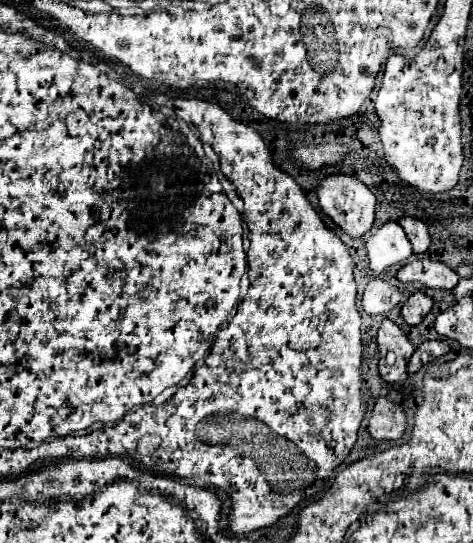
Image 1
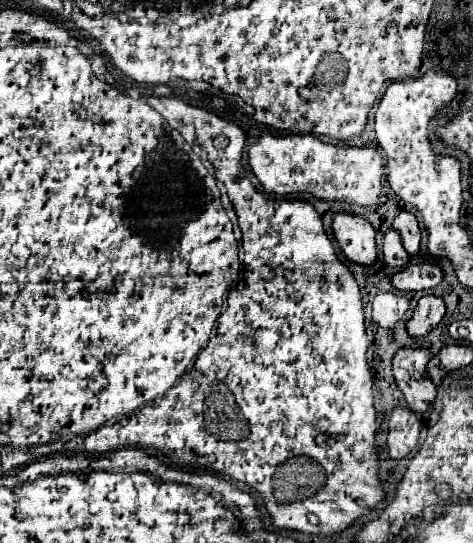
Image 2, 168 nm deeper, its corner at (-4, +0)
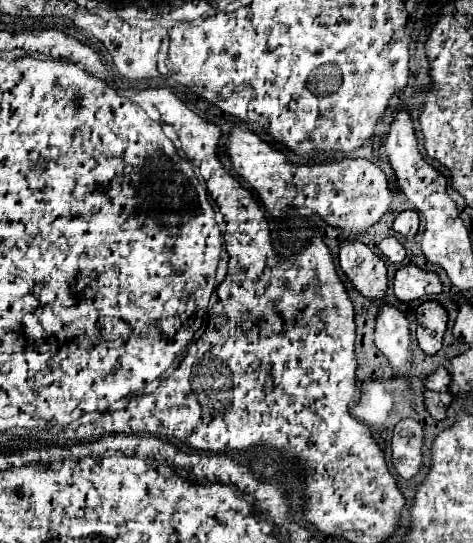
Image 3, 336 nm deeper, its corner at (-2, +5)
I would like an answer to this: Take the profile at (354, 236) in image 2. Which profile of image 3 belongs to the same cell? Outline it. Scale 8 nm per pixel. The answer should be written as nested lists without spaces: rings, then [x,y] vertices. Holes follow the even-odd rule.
[[[342,240],[340,266],[366,298],[378,300],[386,294],[386,264],[364,242]]]

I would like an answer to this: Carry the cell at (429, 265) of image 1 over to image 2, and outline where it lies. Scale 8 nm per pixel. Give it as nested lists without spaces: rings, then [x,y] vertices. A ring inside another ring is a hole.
[[[416,263],[400,269],[392,277],[392,285],[398,291],[428,291],[442,281],[444,273],[436,263]]]

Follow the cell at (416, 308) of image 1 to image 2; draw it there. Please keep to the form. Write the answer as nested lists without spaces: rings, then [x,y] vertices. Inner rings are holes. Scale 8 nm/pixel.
[[[424,295],[414,309],[412,319],[406,323],[408,335],[416,337],[416,339],[426,337],[442,321],[444,313],[446,313],[446,307],[444,307],[444,301],[440,297]]]

